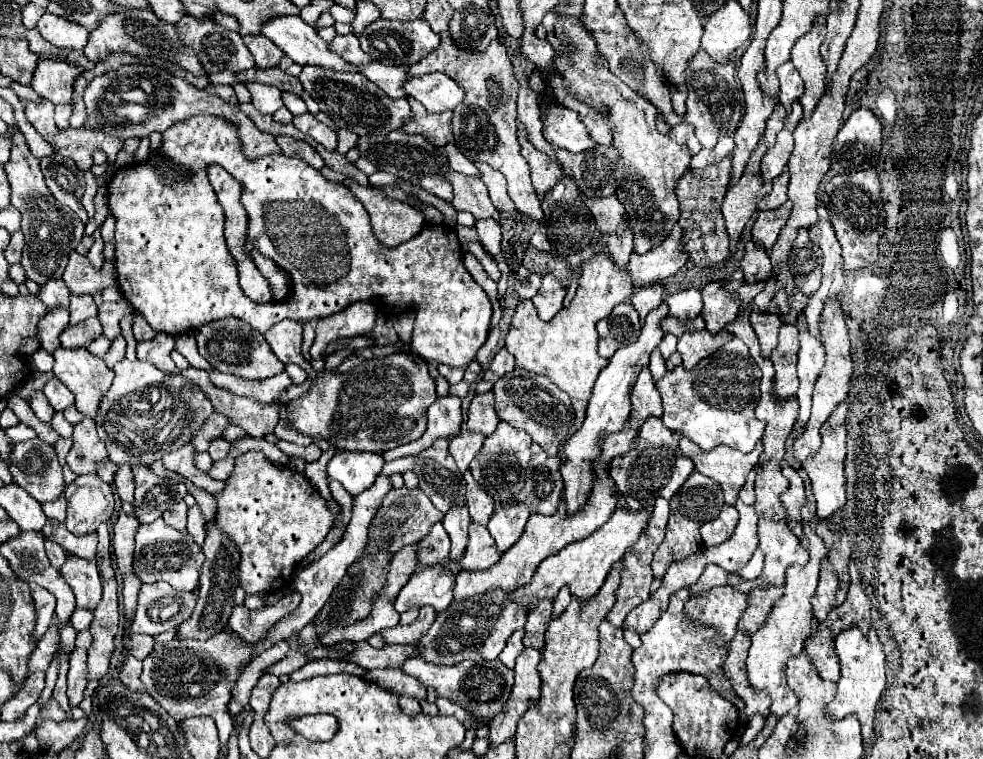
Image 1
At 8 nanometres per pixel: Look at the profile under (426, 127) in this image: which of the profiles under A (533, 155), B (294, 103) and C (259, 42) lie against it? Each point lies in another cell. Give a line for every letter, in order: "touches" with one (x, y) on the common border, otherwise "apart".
A: apart
B: apart
C: apart

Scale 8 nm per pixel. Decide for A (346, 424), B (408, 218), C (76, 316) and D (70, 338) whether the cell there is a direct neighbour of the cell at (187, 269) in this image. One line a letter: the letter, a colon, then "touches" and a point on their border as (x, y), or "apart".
A: touches (283, 320)
B: touches (370, 222)
C: apart
D: apart

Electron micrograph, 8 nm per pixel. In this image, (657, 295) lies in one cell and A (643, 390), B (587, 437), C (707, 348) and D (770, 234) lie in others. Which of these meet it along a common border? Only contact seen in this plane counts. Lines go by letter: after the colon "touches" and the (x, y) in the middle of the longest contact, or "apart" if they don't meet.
A: apart
B: touches (652, 311)
C: apart
D: apart

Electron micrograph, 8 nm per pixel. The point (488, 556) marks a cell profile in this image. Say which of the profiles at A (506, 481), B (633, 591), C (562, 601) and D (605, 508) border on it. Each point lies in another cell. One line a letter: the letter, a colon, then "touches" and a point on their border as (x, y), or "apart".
A: apart
B: apart
C: apart
D: touches (480, 570)

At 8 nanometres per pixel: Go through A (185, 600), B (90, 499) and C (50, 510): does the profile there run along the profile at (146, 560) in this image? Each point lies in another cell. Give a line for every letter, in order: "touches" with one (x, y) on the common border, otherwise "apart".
A: touches (169, 585)
B: apart
C: apart

